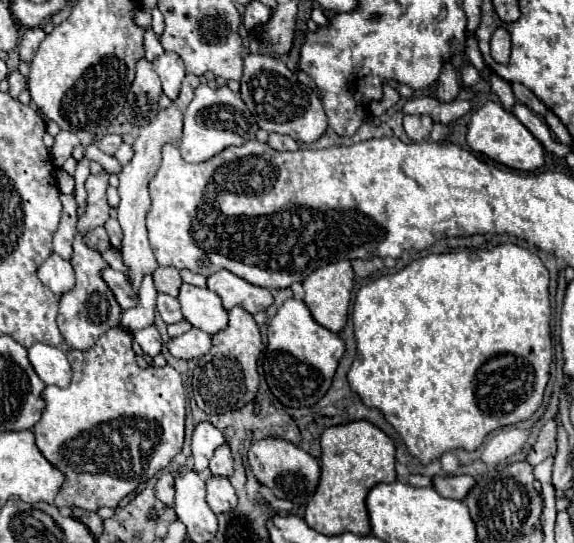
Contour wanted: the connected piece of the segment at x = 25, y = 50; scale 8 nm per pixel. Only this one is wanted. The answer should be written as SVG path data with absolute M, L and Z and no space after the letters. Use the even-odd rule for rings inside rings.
M40 27L26 29L26 31L24 31L24 35L22 35L22 39L20 39L20 47L18 47L20 59L22 59L22 61L26 61L26 63L30 63L30 61L32 61L32 57L36 55L36 51L38 51L40 41L42 41L44 37L46 37L46 35L44 35L44 31L42 31Z

